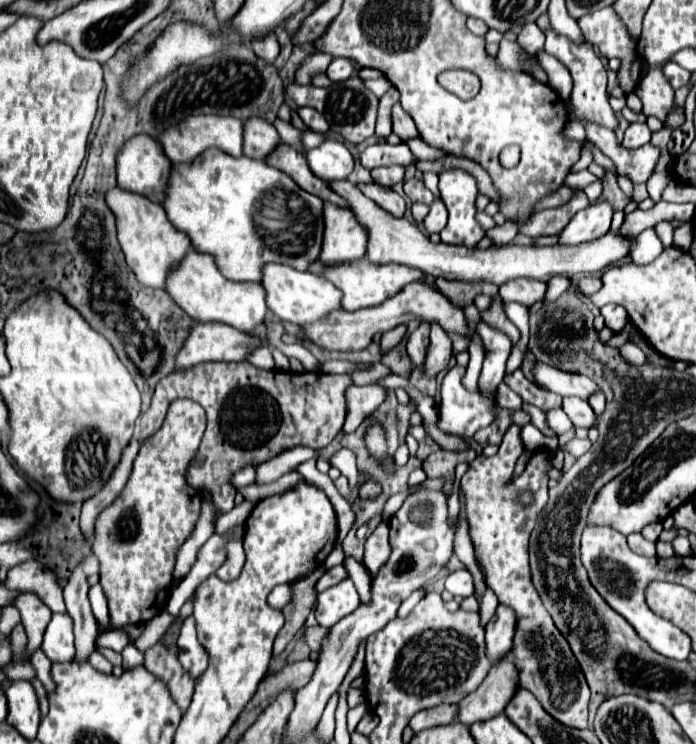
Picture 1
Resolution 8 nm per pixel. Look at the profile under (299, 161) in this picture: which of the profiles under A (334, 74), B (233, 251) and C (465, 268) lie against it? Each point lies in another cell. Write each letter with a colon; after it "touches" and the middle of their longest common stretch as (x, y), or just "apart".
A: apart
B: touches (293, 180)
C: touches (337, 194)

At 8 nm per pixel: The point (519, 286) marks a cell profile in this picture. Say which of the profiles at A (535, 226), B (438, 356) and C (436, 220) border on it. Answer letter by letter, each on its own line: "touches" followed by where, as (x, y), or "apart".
A: apart
B: apart
C: apart

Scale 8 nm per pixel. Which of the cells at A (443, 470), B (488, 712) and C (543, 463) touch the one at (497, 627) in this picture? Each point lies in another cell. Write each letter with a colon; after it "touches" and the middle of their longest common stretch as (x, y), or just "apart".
A: apart
B: touches (501, 657)
C: touches (516, 622)

